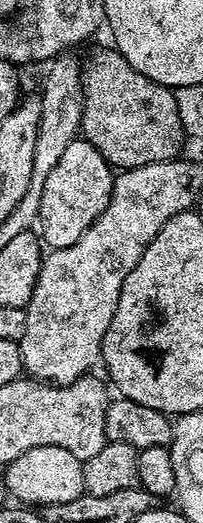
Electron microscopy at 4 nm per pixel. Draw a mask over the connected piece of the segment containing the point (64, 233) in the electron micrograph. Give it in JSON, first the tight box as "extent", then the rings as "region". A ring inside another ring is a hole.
{"extent":[37,136,116,250],"region":[[[79,136],[68,148],[64,148],[56,168],[44,182],[44,193],[40,196],[40,212],[37,229],[40,237],[50,250],[68,248],[92,228],[92,224],[108,208],[116,174],[109,162],[96,152],[93,144]]]}

